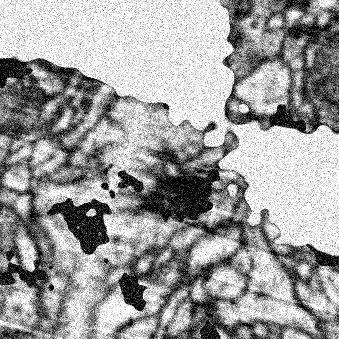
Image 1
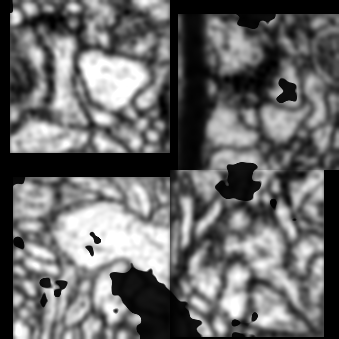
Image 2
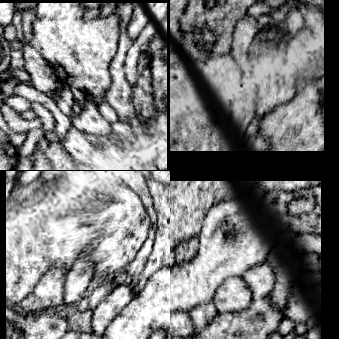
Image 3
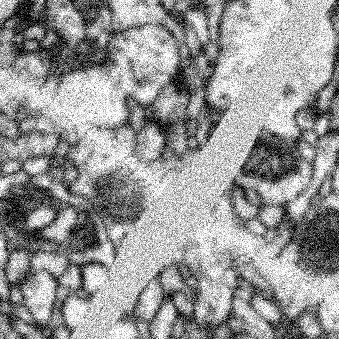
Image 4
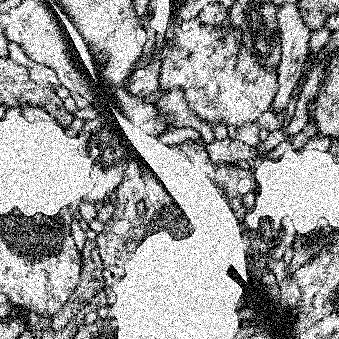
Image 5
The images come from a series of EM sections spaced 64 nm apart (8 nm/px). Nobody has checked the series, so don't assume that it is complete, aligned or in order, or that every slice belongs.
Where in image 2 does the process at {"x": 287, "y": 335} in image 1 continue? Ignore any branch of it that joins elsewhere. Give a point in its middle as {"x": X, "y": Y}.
{"x": 91, "y": 327}

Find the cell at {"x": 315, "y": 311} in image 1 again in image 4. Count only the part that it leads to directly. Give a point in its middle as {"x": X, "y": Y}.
{"x": 17, "y": 266}

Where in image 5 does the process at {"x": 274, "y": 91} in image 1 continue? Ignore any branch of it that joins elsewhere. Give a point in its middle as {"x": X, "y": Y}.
{"x": 219, "y": 81}

